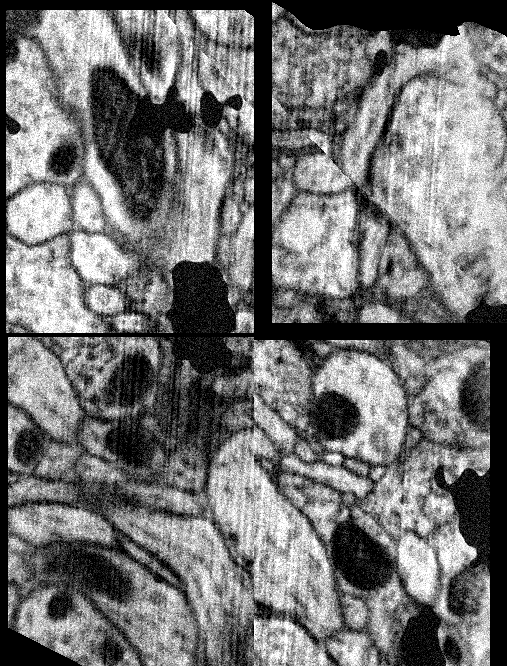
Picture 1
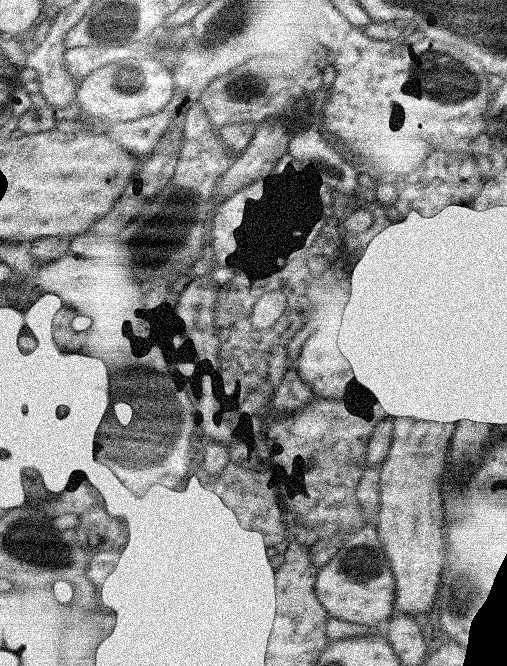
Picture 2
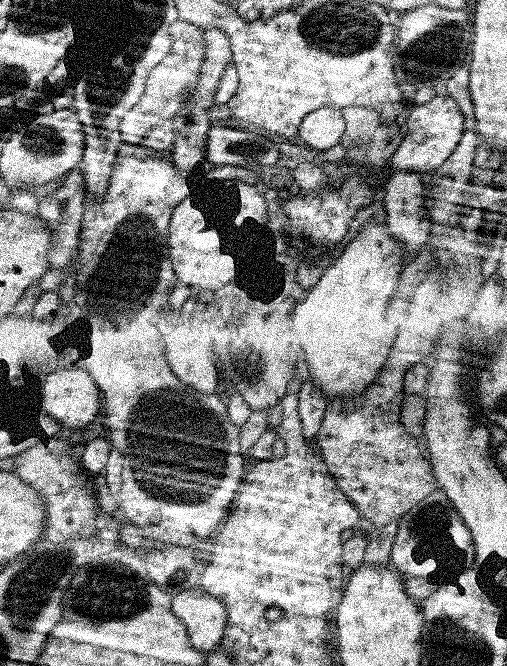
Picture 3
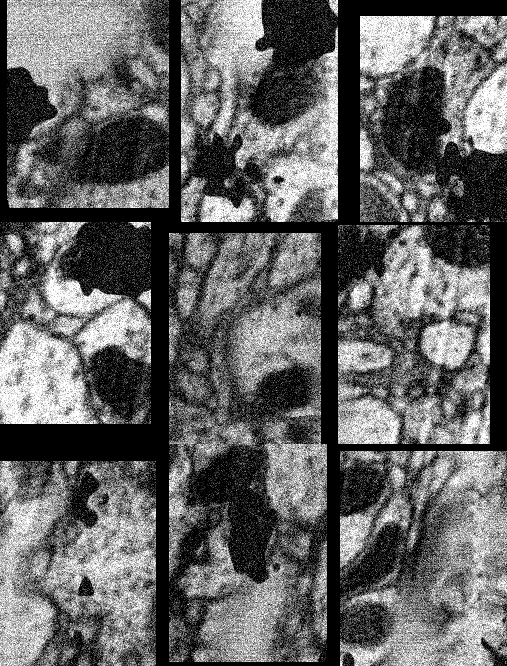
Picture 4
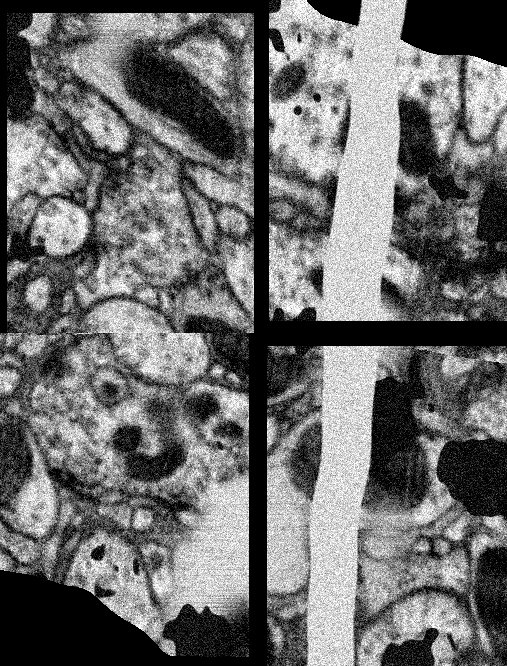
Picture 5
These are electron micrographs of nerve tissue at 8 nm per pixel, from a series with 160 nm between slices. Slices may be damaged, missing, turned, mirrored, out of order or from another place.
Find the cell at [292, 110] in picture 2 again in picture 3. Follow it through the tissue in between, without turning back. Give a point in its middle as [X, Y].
[163, 98]

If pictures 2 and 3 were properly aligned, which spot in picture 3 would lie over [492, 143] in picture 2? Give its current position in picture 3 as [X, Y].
[409, 76]

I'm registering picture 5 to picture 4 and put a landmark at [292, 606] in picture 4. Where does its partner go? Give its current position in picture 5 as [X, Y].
[155, 68]

